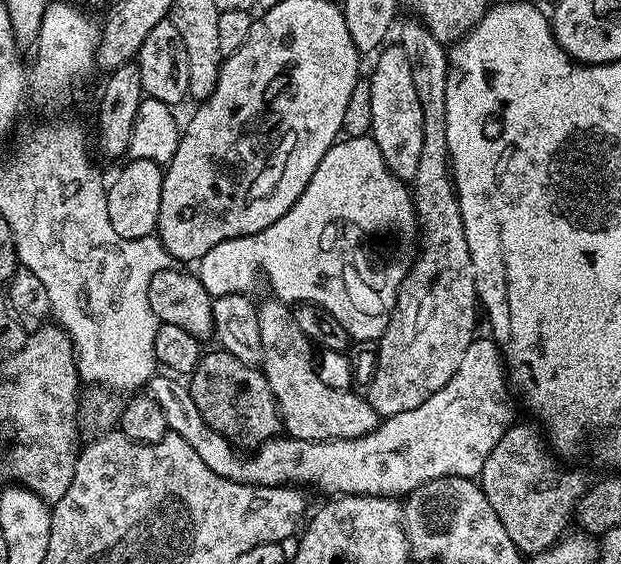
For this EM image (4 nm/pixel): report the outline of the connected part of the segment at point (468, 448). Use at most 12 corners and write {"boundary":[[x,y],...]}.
{"boundary":[[478,336],[421,406],[366,436],[277,436],[248,458],[180,385],[165,425],[239,484],[402,498],[479,477],[512,427]]}

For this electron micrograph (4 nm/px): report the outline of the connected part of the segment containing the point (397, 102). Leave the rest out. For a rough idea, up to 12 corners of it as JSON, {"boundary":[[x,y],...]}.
{"boundary":[[399,46],[375,57],[370,135],[410,182],[422,154],[422,102]]}

